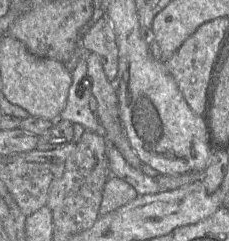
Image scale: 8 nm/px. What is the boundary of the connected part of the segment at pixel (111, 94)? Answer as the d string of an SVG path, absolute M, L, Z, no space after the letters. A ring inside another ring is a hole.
M90 52L87 54L87 66L92 94L97 98L96 113L100 123L106 129L107 138L132 167L143 169L143 162L131 146L120 119L118 92L115 83L107 78L96 53Z

